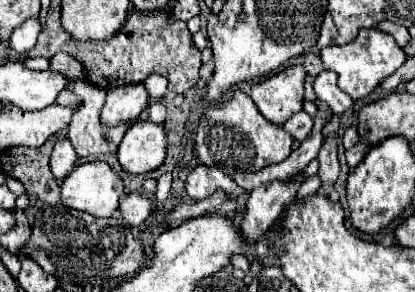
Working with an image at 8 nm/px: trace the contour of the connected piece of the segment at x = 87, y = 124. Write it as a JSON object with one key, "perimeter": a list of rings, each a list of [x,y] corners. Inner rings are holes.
{"perimeter":[[[78,80],[72,86],[72,92],[76,92],[78,96],[86,96],[86,104],[82,104],[72,114],[72,122],[68,124],[68,140],[72,142],[78,156],[116,152],[130,124],[122,124],[116,128],[100,126],[98,114],[104,104],[104,90]]]}

